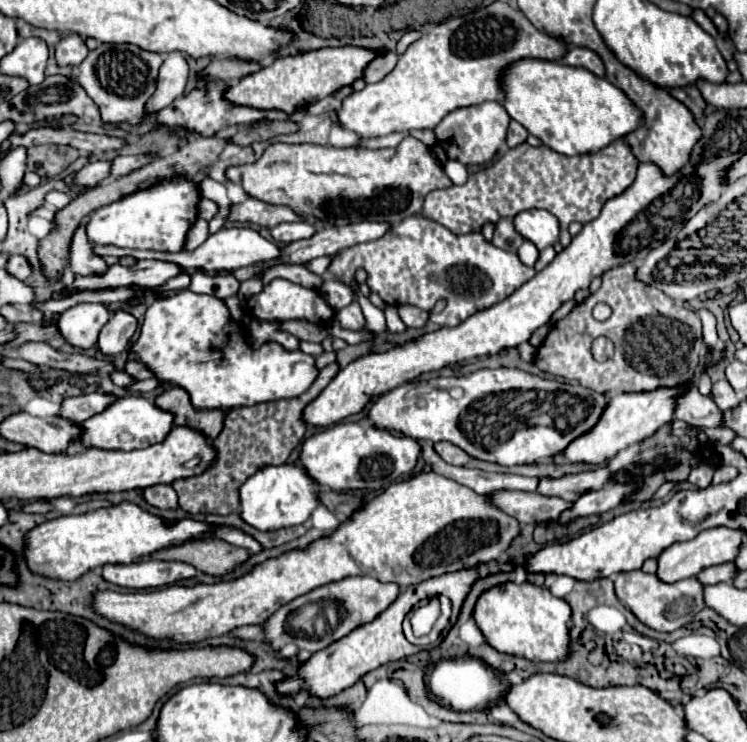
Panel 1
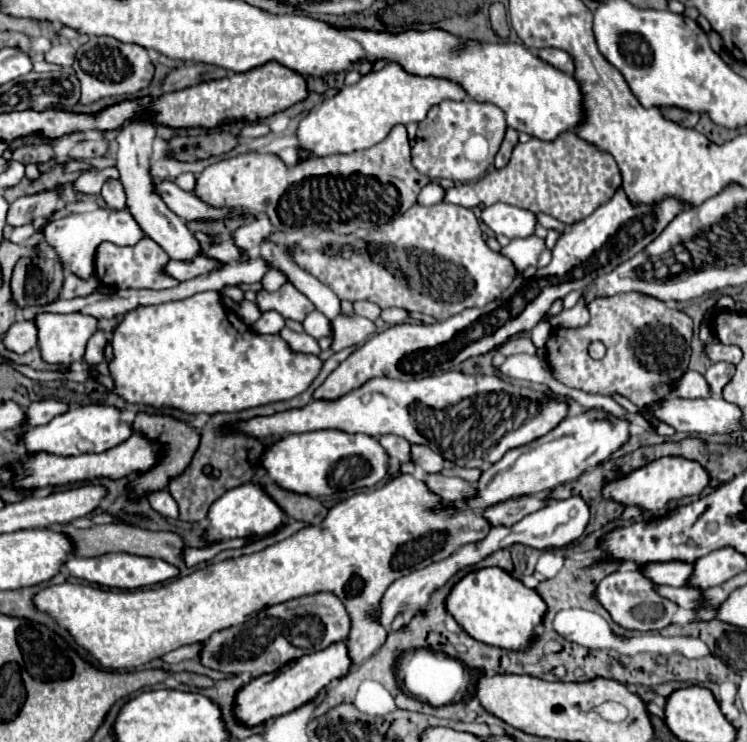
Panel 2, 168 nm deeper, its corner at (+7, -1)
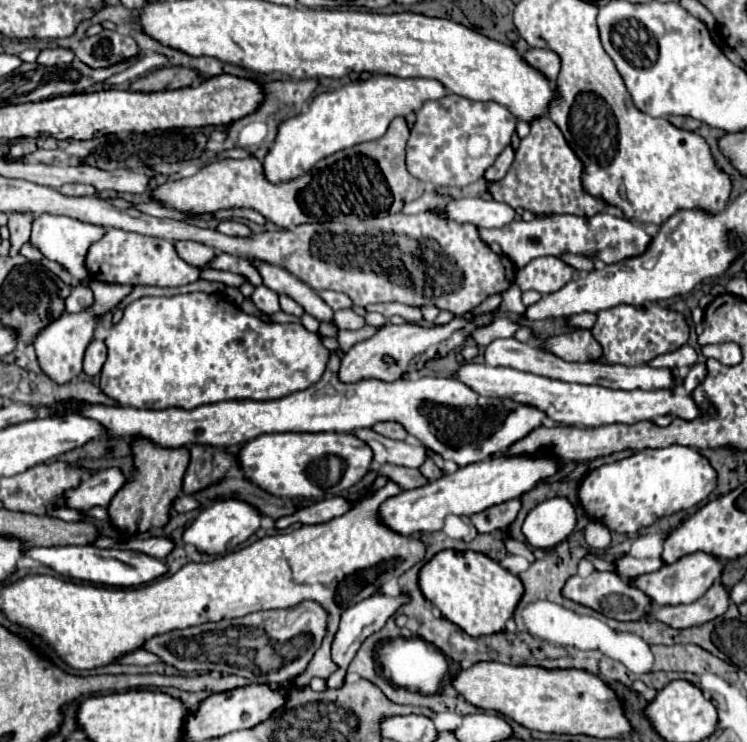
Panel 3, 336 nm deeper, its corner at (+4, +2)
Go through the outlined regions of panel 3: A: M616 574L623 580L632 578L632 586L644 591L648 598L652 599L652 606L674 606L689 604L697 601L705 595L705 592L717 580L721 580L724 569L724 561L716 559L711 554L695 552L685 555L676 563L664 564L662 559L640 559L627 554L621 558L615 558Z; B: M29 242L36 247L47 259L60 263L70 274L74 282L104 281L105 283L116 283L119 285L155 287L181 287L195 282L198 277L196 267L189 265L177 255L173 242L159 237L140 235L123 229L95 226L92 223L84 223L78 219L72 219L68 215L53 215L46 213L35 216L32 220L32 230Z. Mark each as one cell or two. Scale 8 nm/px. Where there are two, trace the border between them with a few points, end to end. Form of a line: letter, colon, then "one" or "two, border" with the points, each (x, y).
A: two, border (664, 564), (657, 570), (647, 574), (638, 574), (633, 579)
B: two, border (108, 228), (100, 238), (87, 248), (85, 263), (90, 278)

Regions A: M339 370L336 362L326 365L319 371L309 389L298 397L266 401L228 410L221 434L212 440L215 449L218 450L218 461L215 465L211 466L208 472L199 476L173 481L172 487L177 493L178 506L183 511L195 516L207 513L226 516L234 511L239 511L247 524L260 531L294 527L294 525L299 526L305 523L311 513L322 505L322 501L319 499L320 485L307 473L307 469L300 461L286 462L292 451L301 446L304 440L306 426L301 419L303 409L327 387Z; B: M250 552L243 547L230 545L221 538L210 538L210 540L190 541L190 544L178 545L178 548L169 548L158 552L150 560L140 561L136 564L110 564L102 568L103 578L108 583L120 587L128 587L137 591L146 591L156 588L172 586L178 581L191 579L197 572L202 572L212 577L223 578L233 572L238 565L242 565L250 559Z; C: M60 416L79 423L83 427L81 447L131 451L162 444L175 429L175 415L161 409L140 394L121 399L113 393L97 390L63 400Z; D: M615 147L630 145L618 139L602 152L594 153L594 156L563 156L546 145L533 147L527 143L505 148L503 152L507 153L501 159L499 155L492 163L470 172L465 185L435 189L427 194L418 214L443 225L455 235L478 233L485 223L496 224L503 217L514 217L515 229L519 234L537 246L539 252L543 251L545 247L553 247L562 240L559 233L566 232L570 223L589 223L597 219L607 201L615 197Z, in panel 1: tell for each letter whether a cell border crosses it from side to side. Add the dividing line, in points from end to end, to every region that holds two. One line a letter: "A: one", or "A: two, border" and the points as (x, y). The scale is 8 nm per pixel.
A: two, border (285, 462), (261, 467), (241, 486), (238, 491), (240, 511)
B: two, border (153, 558), (158, 557), (163, 560), (186, 562), (198, 571)
C: two, border (119, 399), (101, 412), (79, 423)
D: two, border (514, 217), (529, 208), (544, 208), (558, 220), (559, 227), (563, 231)

